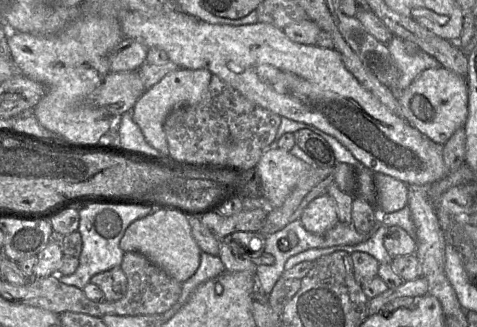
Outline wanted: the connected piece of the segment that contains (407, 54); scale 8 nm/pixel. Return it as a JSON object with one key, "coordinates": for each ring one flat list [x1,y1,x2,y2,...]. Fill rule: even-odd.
{"coordinates":[[393,36,387,47,400,72,399,97,423,70,441,66,433,56,398,36]]}

